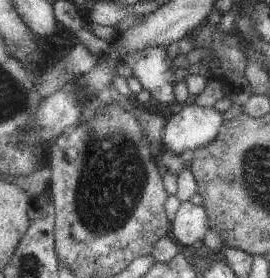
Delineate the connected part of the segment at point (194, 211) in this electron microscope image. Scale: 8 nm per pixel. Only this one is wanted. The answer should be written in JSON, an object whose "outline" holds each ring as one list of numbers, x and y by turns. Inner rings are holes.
{"outline":[[190,201,182,202,171,221,173,238,184,246,191,246,194,242,202,241,207,230,209,217,205,207]]}

